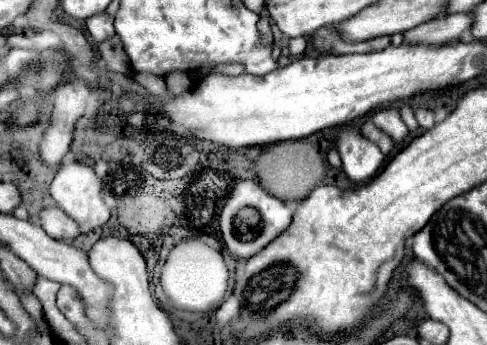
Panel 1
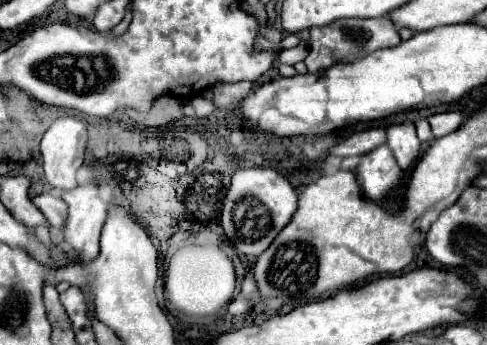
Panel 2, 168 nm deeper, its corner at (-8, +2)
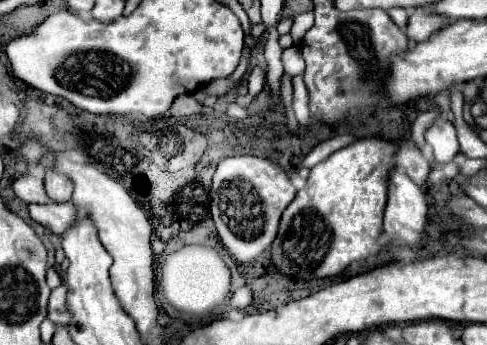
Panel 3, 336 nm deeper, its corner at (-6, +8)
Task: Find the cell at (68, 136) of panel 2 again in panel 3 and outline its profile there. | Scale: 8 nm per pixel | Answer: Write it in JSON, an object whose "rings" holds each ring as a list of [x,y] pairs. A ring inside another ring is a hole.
{"rings":[[[46,166],[44,184],[46,184],[46,194],[50,196],[52,202],[68,202],[72,198],[74,190],[72,180],[66,174],[58,174],[52,166]]]}

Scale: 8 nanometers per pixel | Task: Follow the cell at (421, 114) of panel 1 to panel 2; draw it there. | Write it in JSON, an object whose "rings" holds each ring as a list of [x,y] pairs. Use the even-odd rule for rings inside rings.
{"rings":[[[442,112],[430,116],[428,122],[430,122],[430,128],[432,128],[434,136],[440,138],[440,136],[446,136],[446,134],[454,132],[464,122],[464,117],[460,112]]]}

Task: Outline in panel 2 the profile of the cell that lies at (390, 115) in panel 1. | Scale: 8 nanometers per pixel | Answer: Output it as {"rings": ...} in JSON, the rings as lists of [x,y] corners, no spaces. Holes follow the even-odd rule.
{"rings":[[[412,122],[394,124],[386,130],[388,148],[392,150],[396,162],[404,172],[410,172],[420,158],[420,140],[416,136],[416,128]]]}

